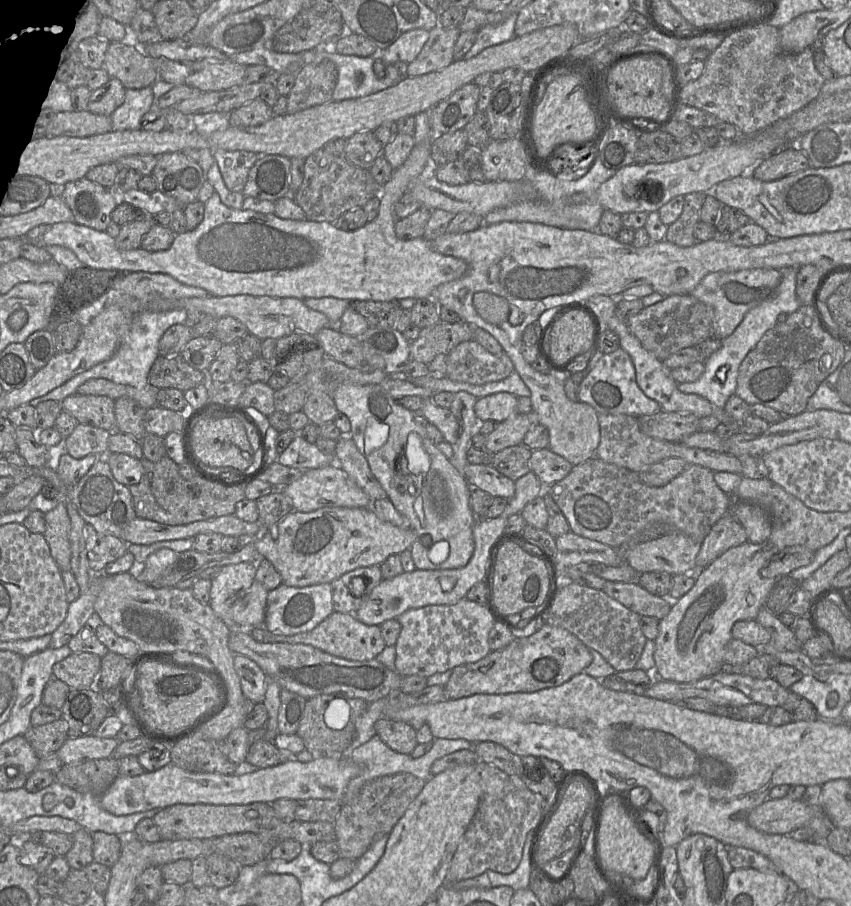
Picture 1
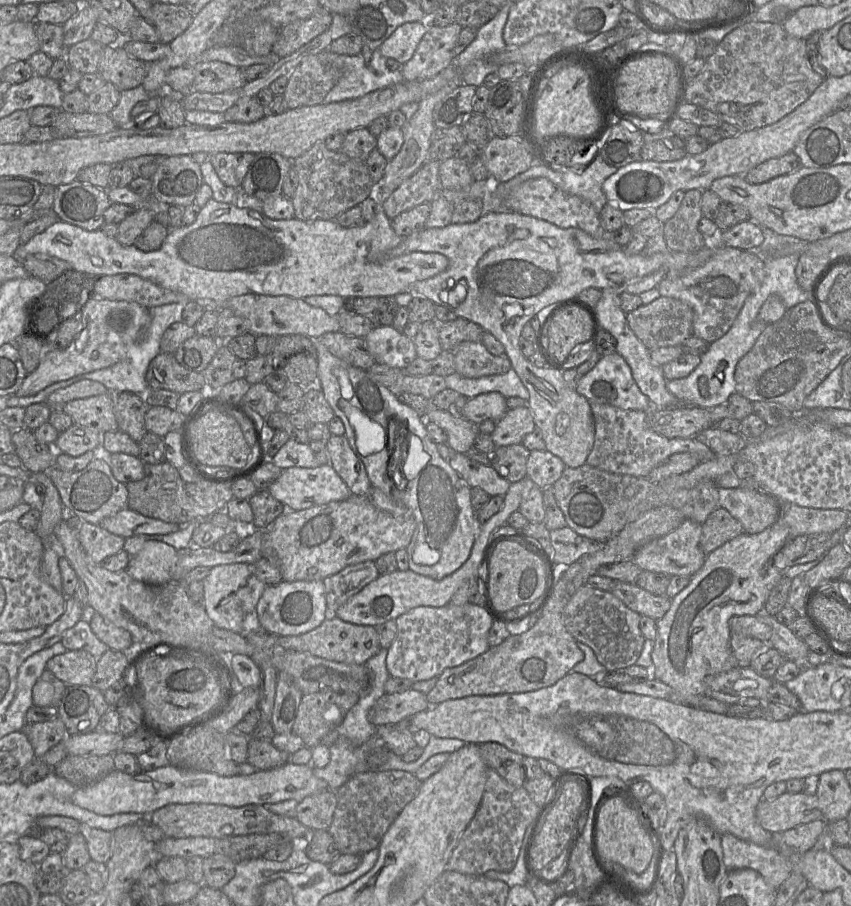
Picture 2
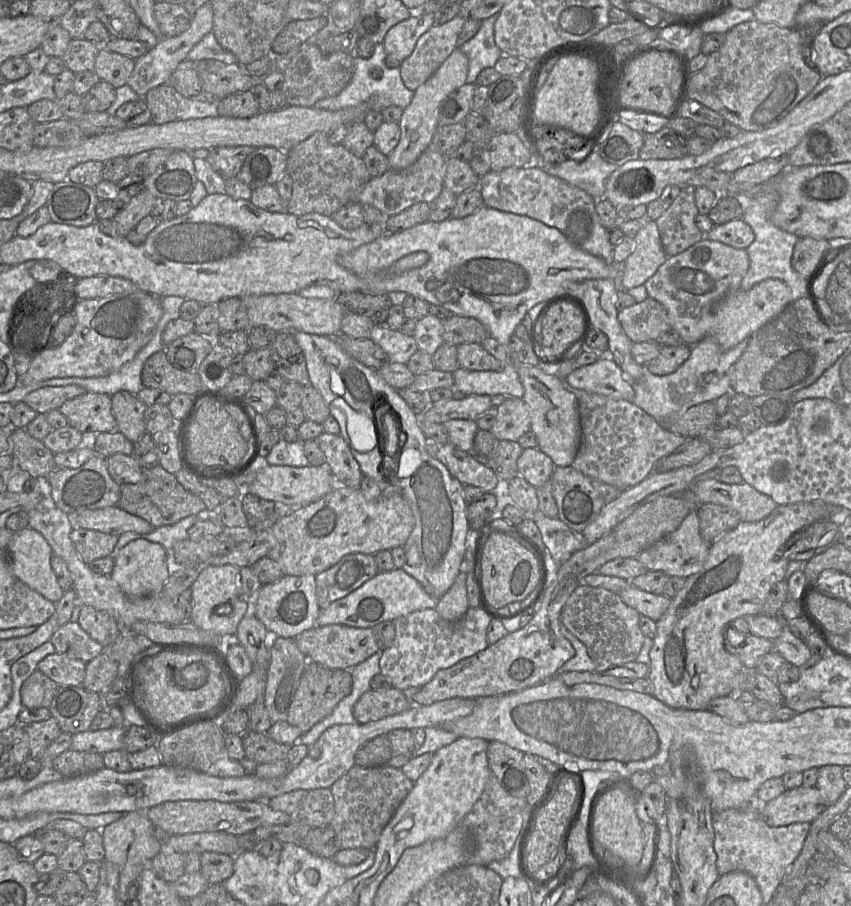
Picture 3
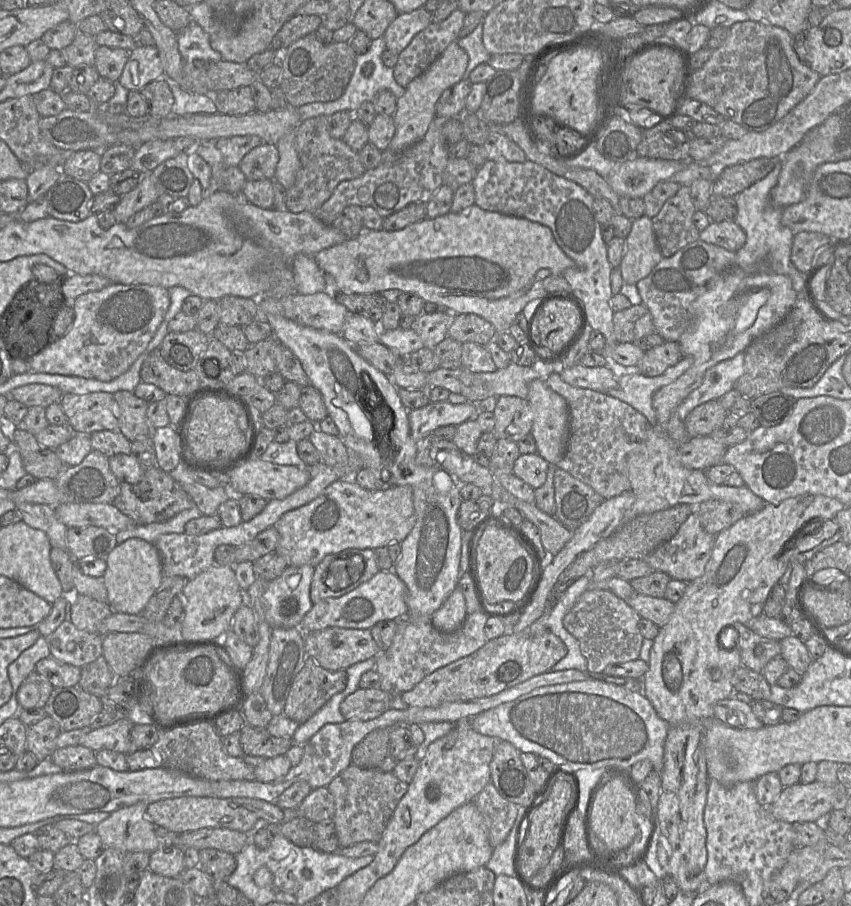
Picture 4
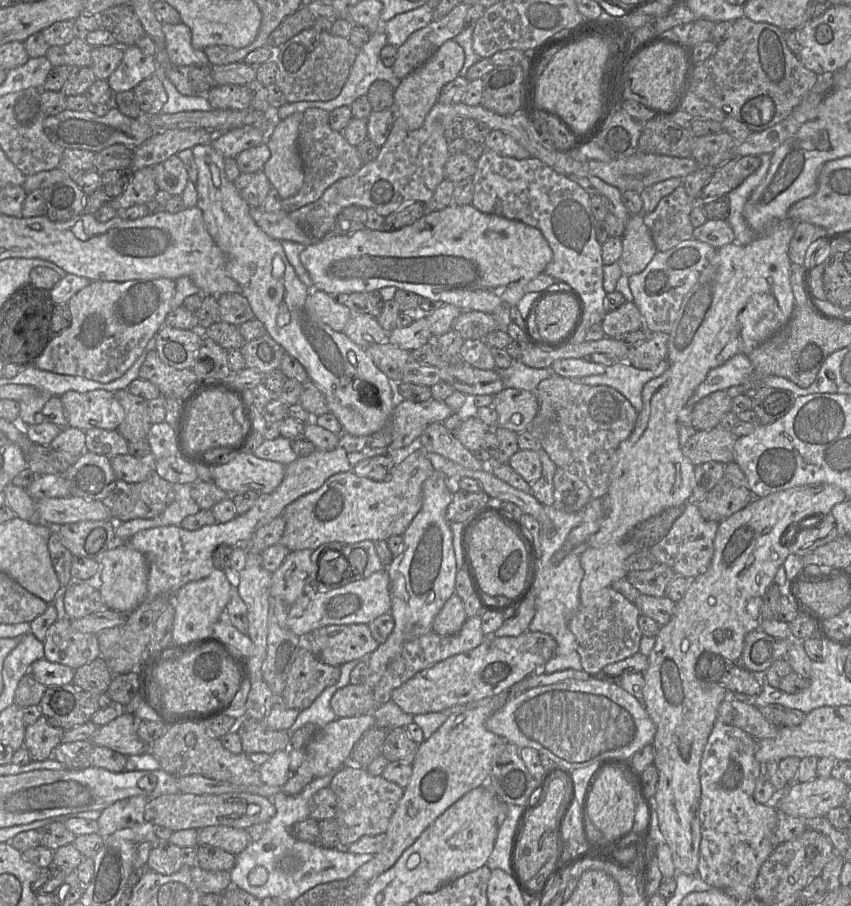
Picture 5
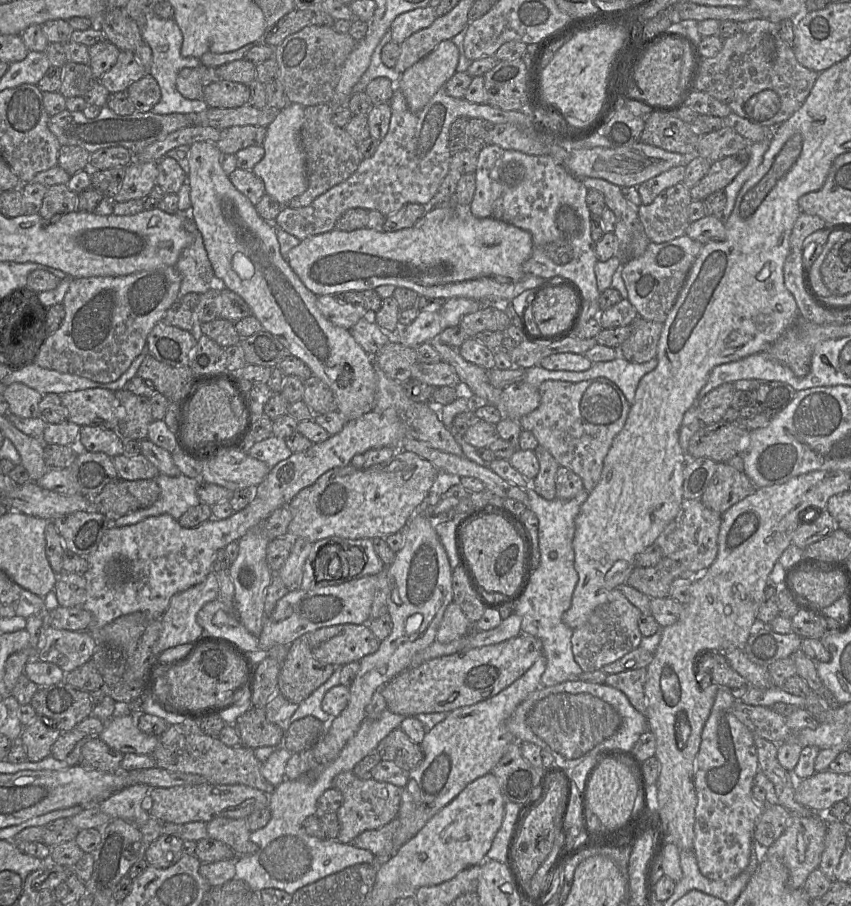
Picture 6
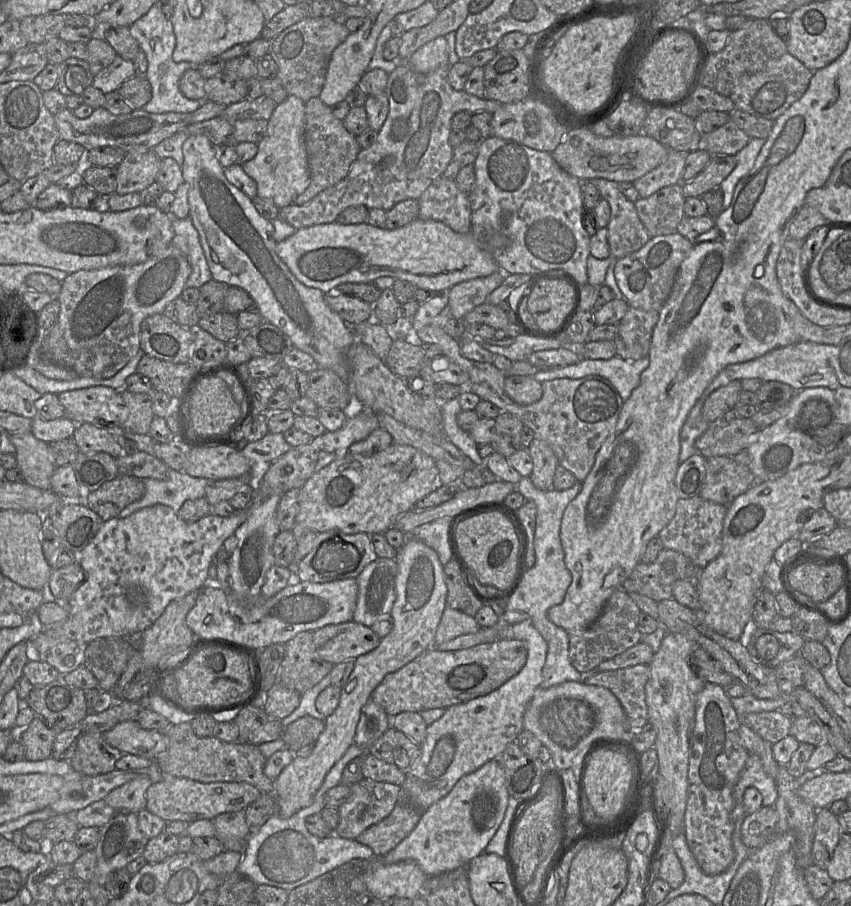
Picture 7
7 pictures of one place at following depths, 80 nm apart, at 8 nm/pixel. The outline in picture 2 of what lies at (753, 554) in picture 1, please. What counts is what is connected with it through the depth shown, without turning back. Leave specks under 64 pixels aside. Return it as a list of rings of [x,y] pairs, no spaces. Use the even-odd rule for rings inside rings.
[[[777,521],[757,534],[743,532],[706,556],[700,570],[690,577],[689,584],[671,599],[667,613],[656,621],[657,636],[651,654],[656,680],[683,696],[706,696],[707,679],[736,666],[730,648],[730,620],[735,616],[756,615],[764,611],[771,590],[786,571],[775,567],[772,558],[789,540],[788,527]]]

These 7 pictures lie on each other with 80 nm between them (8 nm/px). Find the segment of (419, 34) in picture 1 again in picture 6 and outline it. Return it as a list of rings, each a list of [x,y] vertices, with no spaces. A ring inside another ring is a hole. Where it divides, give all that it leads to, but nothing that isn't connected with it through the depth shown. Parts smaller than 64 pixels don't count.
[[[416,8],[398,15],[390,26],[392,41],[401,44],[413,33],[430,26],[436,19],[435,8]]]

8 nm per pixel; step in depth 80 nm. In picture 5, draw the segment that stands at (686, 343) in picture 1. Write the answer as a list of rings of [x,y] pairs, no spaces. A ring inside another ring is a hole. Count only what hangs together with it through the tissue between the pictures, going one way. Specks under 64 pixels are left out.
[[[625,302],[613,311],[609,311],[601,321],[606,337],[618,339],[624,333],[644,328],[644,318],[634,302]]]

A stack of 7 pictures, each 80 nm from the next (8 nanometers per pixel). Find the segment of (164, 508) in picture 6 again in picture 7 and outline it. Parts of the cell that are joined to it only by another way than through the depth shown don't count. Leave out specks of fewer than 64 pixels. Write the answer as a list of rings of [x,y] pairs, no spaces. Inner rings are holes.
[[[169,467],[165,480],[152,478],[141,480],[145,486],[144,495],[123,508],[118,517],[125,518],[139,509],[156,504],[169,506],[178,513],[185,501],[205,497],[205,488],[210,481],[213,481],[192,477],[182,470],[177,471]]]

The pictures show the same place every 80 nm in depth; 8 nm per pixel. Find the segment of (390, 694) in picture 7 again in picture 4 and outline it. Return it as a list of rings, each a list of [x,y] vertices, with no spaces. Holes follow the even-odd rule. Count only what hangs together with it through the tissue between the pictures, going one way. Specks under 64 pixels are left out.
[[[549,605],[547,611],[533,624],[520,632],[507,632],[498,638],[488,640],[484,646],[474,653],[460,658],[426,676],[413,689],[403,692],[401,699],[408,707],[438,707],[445,703],[470,701],[490,697],[536,675],[548,672],[567,654],[563,641],[547,627]]]

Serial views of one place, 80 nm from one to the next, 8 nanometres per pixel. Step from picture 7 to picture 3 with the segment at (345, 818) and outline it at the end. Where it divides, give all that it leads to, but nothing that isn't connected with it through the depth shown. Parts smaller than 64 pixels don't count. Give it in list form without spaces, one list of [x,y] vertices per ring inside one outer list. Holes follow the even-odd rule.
[[[355,764],[330,787],[334,797],[334,817],[330,825],[337,833],[341,847],[374,850],[382,831],[413,786],[414,782],[400,768],[389,765],[361,767]]]

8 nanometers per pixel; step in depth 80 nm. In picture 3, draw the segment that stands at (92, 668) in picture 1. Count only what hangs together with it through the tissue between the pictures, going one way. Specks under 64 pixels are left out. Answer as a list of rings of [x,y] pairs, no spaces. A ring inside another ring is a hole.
[[[56,652],[43,658],[38,663],[37,670],[59,686],[82,686],[86,673],[86,663]]]

